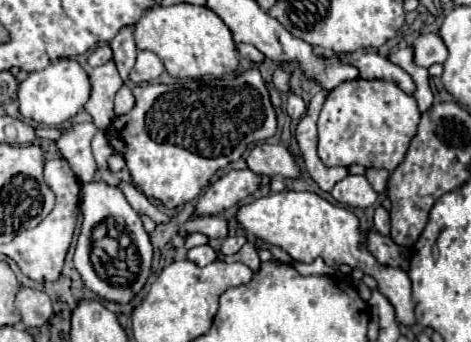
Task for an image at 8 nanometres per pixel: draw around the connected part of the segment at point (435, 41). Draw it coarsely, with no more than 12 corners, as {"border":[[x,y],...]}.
{"border":[[435,33],[413,41],[415,63],[431,67],[445,63],[447,47]]}

